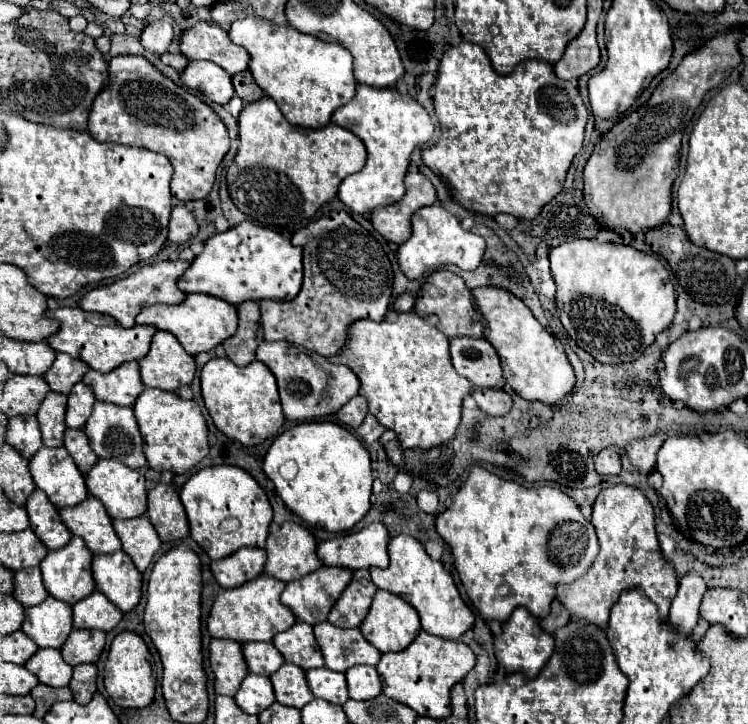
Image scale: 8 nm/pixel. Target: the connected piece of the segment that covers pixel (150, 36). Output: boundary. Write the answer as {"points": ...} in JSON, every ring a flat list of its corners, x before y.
{"points":[[165,19,149,23,141,33,143,47,155,55,163,55,169,47,171,39,173,39,173,25]]}

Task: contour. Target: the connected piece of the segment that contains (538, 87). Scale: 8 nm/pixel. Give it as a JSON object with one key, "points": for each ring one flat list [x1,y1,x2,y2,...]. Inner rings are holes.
{"points":[[461,41,459,45,455,47,449,47,445,53,443,53,443,59,439,63,439,75,437,75,437,81,435,81,435,95,433,95,433,101,437,101,437,121,441,125,441,137,439,141,425,149,423,151,423,163,437,175,445,181,445,185,449,187,451,195,459,201,461,207,465,209,473,209,475,213,481,213,481,215,499,215,499,213,509,213,517,219,533,219,535,215,539,215,539,211,543,209,543,205,547,205,563,187,565,183,565,175,567,175,567,169,573,161,573,157,581,151,581,143,583,143,583,131,585,131,585,123,587,123,587,117,589,117,589,111,585,107,585,103,581,101,581,95,579,95,579,89,577,89,577,81,563,81,559,79,555,73,553,73,553,65,547,63,547,61,523,61,519,63,513,73,509,75,499,75,495,73,495,69,491,67,491,61,487,59,487,53,483,51,483,47,475,45,475,43,469,43,469,41],[547,79,549,79,549,115,547,115,547,109,543,105,543,99,541,99,541,91,547,87]]}

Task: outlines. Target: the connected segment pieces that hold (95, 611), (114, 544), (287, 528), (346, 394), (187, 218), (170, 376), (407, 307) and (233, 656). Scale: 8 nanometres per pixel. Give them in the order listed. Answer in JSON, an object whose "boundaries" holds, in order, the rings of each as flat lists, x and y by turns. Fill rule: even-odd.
{"boundaries":[[[93,591,89,597,73,605,73,625,77,629,111,631,121,617,123,613,101,591]],[[87,497,75,507,59,509,59,515,73,535,85,539,91,553,113,553,121,549,121,541,111,523,113,519,107,515,99,499]],[[283,523,275,535,267,537,265,573,289,583,317,571,323,563,315,555,315,547,315,537,303,525]],[[263,341,261,347,257,349,257,359,273,371,279,385,283,415,291,421,307,421,307,419,337,413,339,407,343,407,359,391,359,379,347,365,329,363,329,371,327,371,325,359,321,359,323,363,315,363,301,347,291,345,287,341,273,341,273,343],[335,375,337,375,335,379,337,385,333,387]],[[175,205,169,221,169,241,179,245,187,243,197,235,197,231,199,231,199,225,193,211,189,211,187,205]],[[157,331,149,353,139,361,145,387,177,391,195,377,195,359,185,353,175,335]],[[401,293,401,295,395,299,393,309,401,313,401,311,411,311,411,309,413,309,413,305,415,305,415,297,413,297,413,295,409,295,409,293]],[[213,639,209,645,209,661,215,673,215,693,233,697,241,679,249,673,243,657,243,645,231,639]]]}

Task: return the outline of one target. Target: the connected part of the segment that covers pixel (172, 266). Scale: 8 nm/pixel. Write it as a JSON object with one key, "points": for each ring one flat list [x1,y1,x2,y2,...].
{"points":[[181,259,179,261,161,261,161,263,145,265,143,269,139,269,137,273,133,273,133,275,129,275,125,279,119,279,119,281,115,281,111,285,97,287,97,289,89,291,81,301,81,309,111,315,119,325,133,327,135,317,139,315,141,309,145,309,149,305,155,305,155,303,181,303,187,297,177,287,177,281,183,277,187,267,189,267,189,263,181,261]]}

